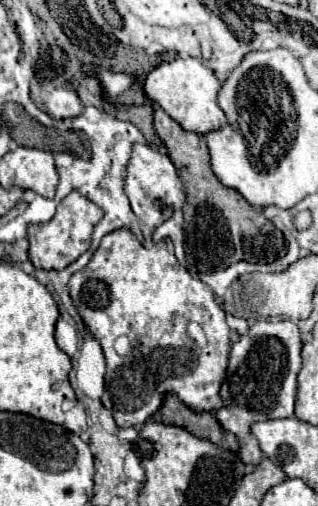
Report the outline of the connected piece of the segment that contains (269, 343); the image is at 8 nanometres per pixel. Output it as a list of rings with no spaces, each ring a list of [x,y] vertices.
[[[290,319],[270,323],[270,321],[254,321],[254,325],[244,333],[230,351],[226,379],[220,389],[220,397],[224,407],[216,411],[216,419],[220,425],[234,433],[240,443],[240,459],[244,463],[258,465],[262,461],[262,449],[258,439],[250,433],[250,425],[266,419],[280,419],[294,415],[296,401],[296,375],[302,367],[300,359],[302,341],[298,325]]]

